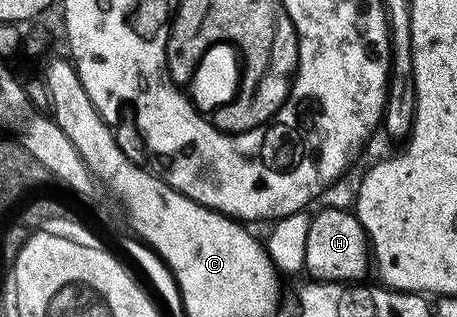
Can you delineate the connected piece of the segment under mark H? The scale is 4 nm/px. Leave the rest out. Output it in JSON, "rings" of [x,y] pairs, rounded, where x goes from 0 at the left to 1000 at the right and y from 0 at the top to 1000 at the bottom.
{"rings":[[[711,659],[691,675],[681,703],[681,744],[672,751],[674,871],[694,893],[790,893],[812,861],[812,789],[807,744],[786,703],[779,669],[755,659]]]}

